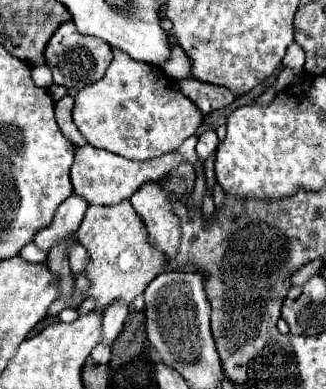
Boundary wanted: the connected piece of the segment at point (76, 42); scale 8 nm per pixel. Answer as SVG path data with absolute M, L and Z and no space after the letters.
M66 21L50 37L50 41L44 49L44 59L46 59L46 65L52 71L56 85L64 85L68 89L82 89L84 85L102 79L106 67L112 61L112 51L110 51L110 45L102 43L100 39L78 35L74 23Z

